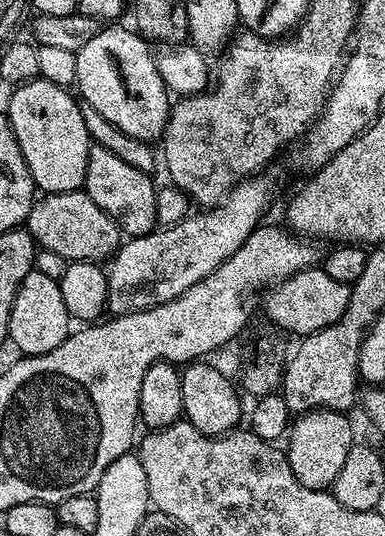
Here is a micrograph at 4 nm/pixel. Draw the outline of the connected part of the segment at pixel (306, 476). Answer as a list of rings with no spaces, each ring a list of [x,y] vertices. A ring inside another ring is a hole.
[[[306,411],[291,424],[286,436],[286,454],[294,477],[311,491],[328,491],[338,477],[342,464],[346,462],[346,453],[350,453],[354,436],[349,416],[343,411]]]

